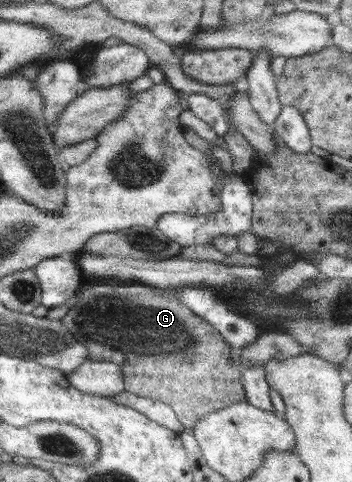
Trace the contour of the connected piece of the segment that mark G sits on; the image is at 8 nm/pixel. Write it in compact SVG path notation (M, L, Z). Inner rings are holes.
M123 283L112 287L110 284L89 284L78 293L77 303L70 307L67 314L60 319L62 324L66 326L66 330L76 336L76 339L82 342L82 345L88 348L88 358L90 360L102 360L105 362L115 363L122 368L122 378L124 378L124 390L130 393L147 397L148 399L158 400L159 402L166 403L177 415L178 421L182 423L184 428L193 428L195 423L202 417L211 414L212 412L228 406L236 402L244 402L245 389L243 388L243 379L241 378L241 365L237 361L236 351L232 346L222 338L222 334L212 326L206 319L196 315L190 311L186 305L182 305L178 301L178 297L174 293L169 292L164 288L157 288L156 286L148 286L142 283Z

